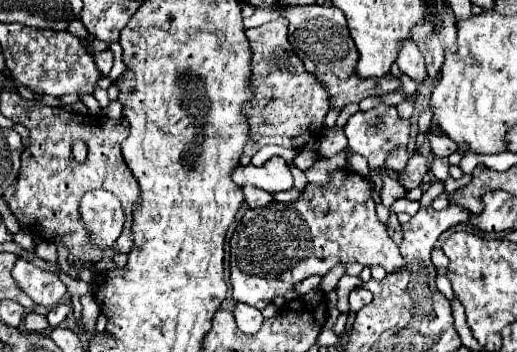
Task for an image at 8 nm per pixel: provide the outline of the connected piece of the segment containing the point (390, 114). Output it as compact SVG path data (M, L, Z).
M378 105L376 109L354 113L354 115L348 119L344 131L346 131L346 139L348 139L350 149L356 151L356 153L360 153L362 157L368 159L368 166L370 169L369 176L373 180L374 190L380 194L383 184L378 184L378 173L376 173L375 170L379 169L386 163L388 153L392 151L394 145L406 145L406 143L408 143L410 121L400 119L394 107Z

